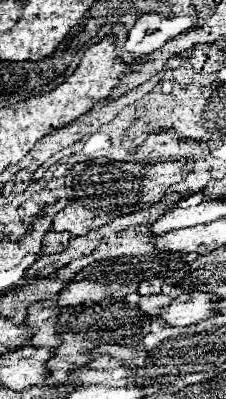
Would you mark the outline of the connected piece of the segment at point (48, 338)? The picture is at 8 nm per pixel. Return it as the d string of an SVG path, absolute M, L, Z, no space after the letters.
M44 300L32 304L28 308L28 316L24 324L32 328L32 340L28 340L28 346L34 348L56 348L60 344L58 330L56 330L56 318L60 314L60 306L54 300Z

